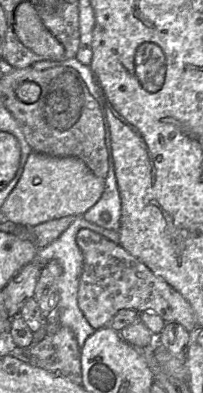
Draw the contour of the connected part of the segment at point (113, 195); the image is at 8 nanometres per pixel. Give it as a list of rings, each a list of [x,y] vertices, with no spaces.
[[[112,149],[108,152],[108,174],[104,191],[97,203],[82,216],[103,228],[118,231],[121,218],[121,199],[117,186]]]

